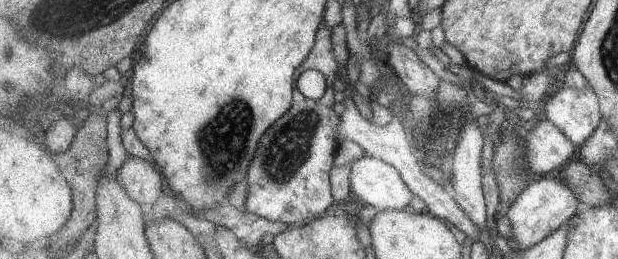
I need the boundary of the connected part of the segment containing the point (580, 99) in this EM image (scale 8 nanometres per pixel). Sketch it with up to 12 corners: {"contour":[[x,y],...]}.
{"contour":[[592,85],[564,86],[544,106],[546,118],[577,147],[602,122]]}

